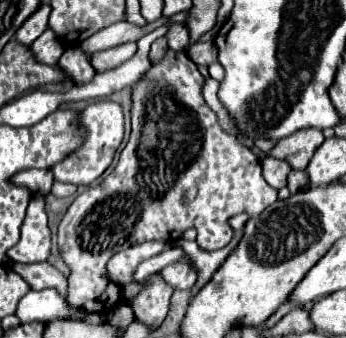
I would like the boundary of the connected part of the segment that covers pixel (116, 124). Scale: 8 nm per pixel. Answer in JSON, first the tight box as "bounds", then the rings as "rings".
{"bounds":[51,100,123,186],"rings":[[[109,100],[93,102],[93,104],[89,104],[89,108],[83,108],[79,112],[79,122],[85,128],[83,144],[73,154],[69,154],[65,160],[57,162],[51,168],[55,180],[71,182],[77,186],[95,182],[111,166],[113,156],[115,156],[115,152],[123,140],[123,110],[117,102],[109,102]]]}

